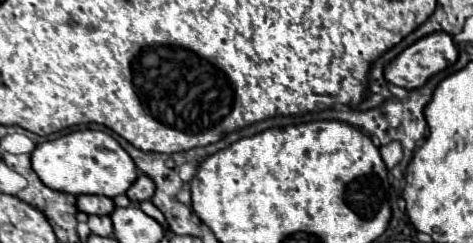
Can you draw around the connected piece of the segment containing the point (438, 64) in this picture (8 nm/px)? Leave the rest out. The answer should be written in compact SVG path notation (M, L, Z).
M433 32L409 48L405 48L399 56L395 56L383 70L385 80L401 86L405 90L415 90L423 86L433 74L445 70L449 64L457 60L457 48L449 34Z

